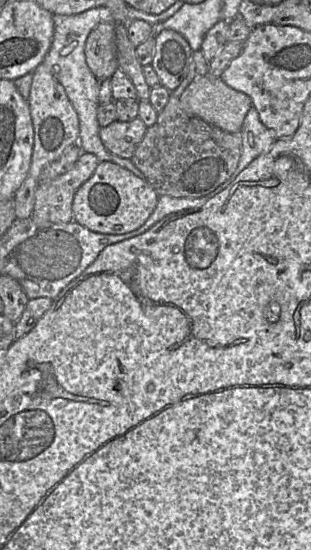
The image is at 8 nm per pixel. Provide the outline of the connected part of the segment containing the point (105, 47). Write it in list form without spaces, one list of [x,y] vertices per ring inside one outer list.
[[[101,22],[85,43],[85,59],[98,80],[109,79],[118,69],[115,22]]]

